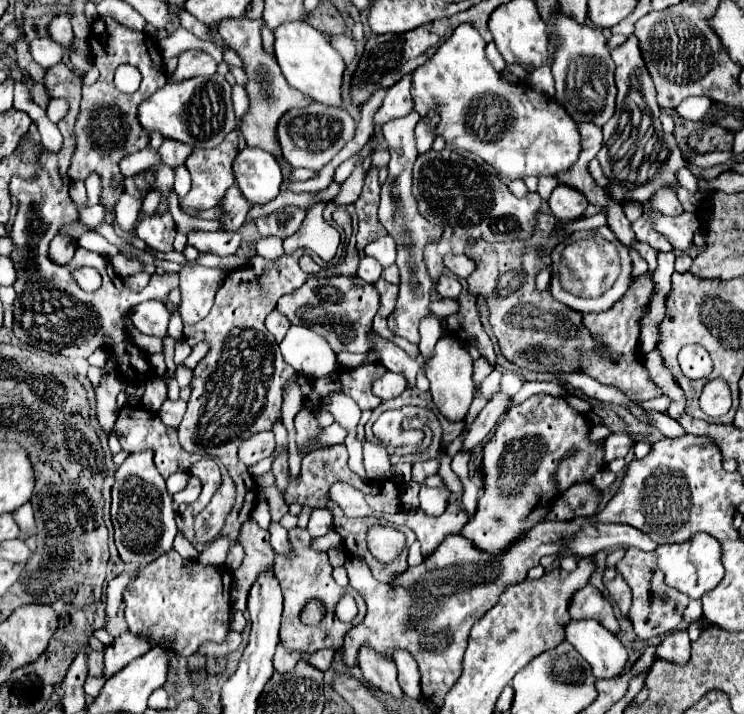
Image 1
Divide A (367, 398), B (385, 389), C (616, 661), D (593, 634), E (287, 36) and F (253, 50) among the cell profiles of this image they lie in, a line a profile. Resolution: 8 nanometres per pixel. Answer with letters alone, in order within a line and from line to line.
A
B
C D
E
F

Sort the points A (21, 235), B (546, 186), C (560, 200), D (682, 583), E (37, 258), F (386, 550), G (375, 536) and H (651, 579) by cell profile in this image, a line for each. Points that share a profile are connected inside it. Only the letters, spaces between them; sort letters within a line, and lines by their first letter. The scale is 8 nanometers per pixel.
A E
B
C
D
F G
H

